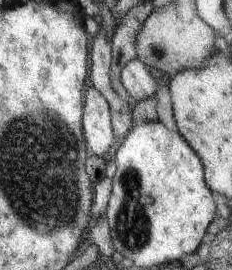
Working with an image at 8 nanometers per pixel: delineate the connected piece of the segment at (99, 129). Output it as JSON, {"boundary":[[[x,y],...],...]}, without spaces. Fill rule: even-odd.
{"boundary":[[[93,87],[88,89],[84,97],[82,130],[88,153],[99,157],[111,156],[115,139],[109,102]]]}

